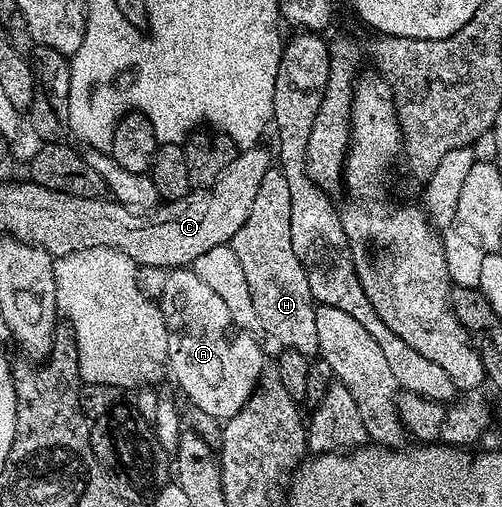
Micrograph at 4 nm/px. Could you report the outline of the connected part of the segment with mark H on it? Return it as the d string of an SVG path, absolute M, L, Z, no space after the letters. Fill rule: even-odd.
M271 168L268 172L264 172L264 178L260 180L260 188L256 192L256 201L252 203L252 212L248 212L248 220L244 220L244 228L240 228L240 232L236 232L236 236L228 243L236 252L236 257L240 259L240 264L244 268L244 280L248 292L252 296L252 308L256 308L256 316L260 316L260 324L262 325L261 333L267 334L270 338L275 338L279 342L279 347L295 350L307 356L318 354L318 341L316 340L316 303L312 292L308 288L308 276L304 272L304 268L300 264L300 260L296 260L296 252L292 252L292 200L288 193L288 179L284 176L281 168Z

